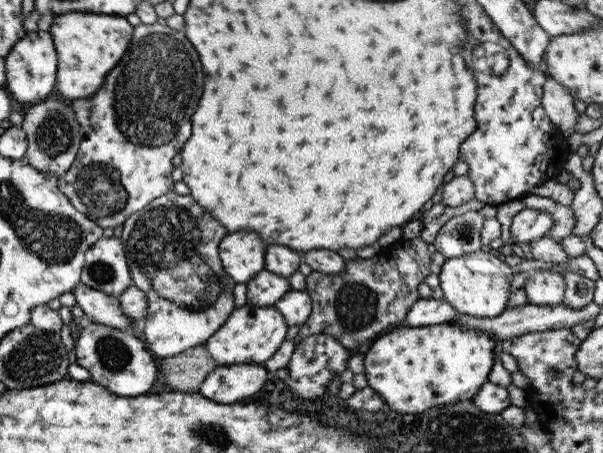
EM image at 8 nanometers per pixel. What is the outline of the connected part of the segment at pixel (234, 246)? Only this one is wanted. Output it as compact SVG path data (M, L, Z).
M240 230L224 236L219 245L219 258L235 283L247 284L265 268L266 248L256 232Z

